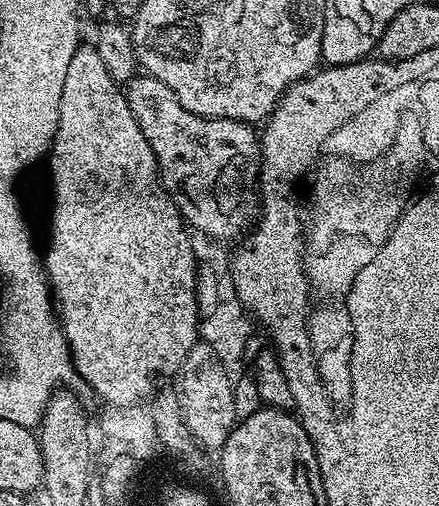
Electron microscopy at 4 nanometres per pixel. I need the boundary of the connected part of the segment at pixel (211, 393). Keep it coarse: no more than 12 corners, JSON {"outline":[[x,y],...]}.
{"outline":[[193,344],[187,369],[188,431],[219,450],[237,419],[213,345]]}

